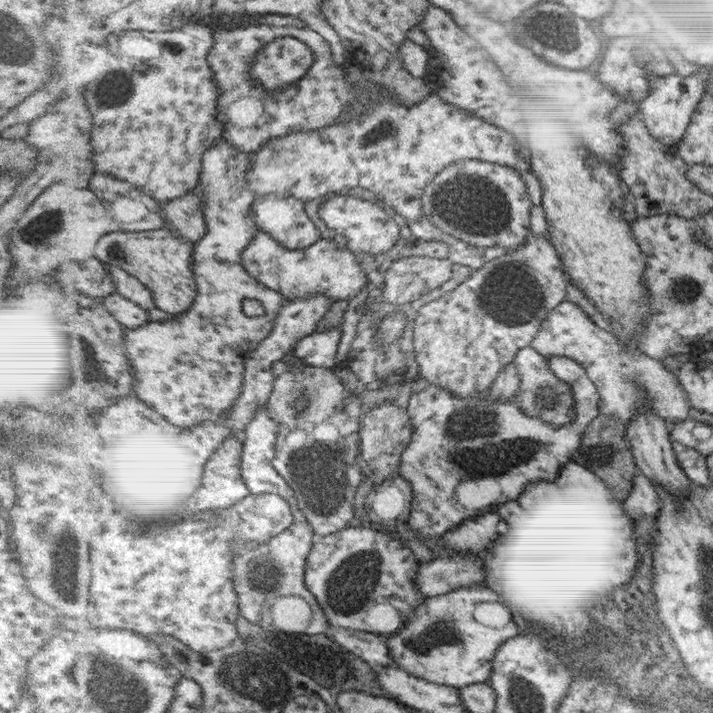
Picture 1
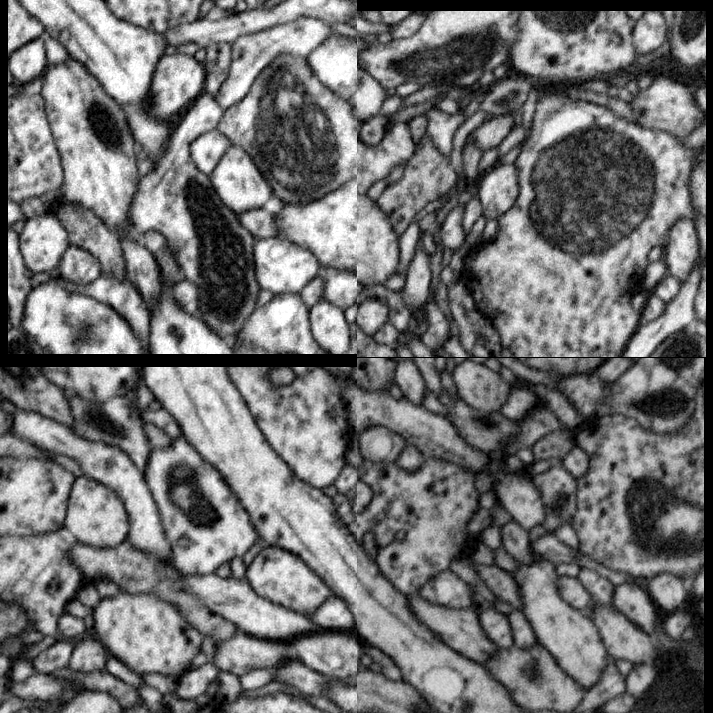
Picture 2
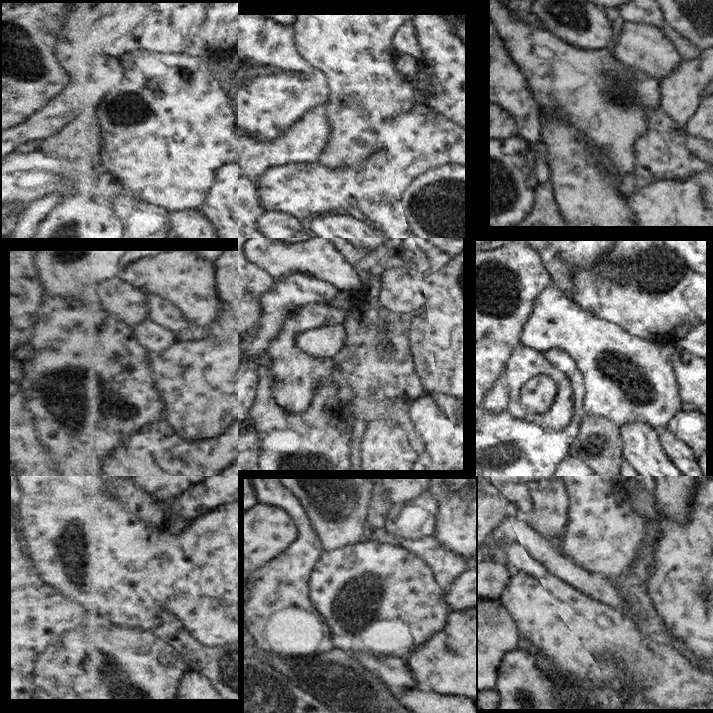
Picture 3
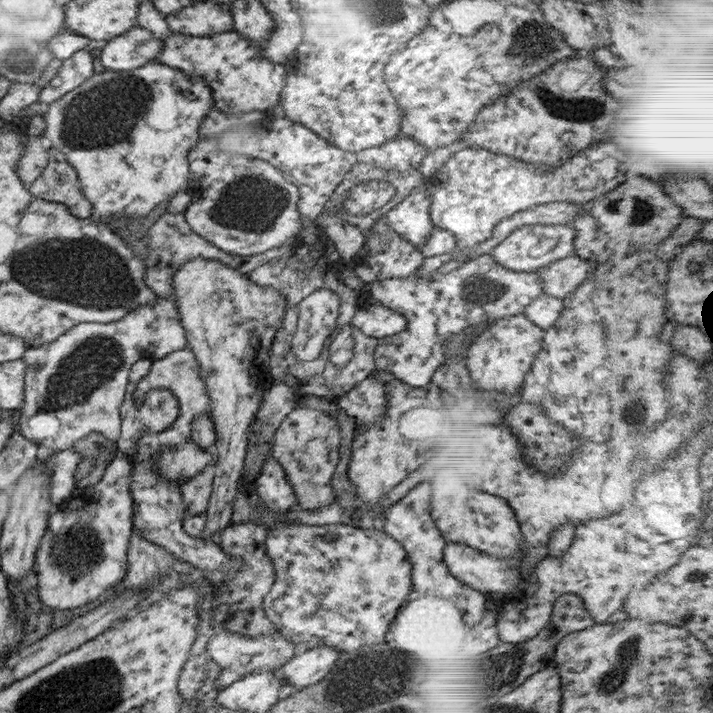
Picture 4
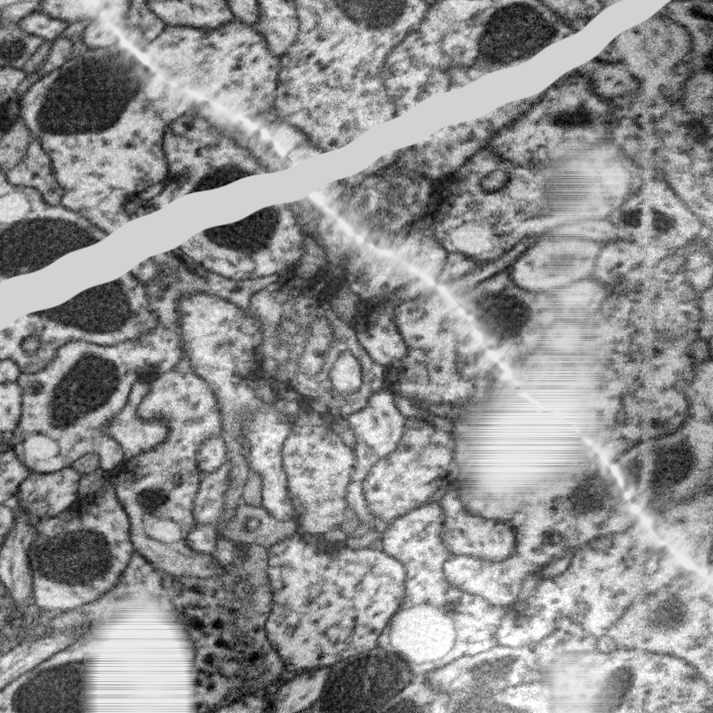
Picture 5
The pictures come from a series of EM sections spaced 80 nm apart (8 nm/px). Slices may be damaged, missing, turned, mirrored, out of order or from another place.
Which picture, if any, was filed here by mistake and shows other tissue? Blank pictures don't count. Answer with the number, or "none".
2

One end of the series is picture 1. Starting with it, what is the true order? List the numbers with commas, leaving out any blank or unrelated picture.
1, 3, 4, 5

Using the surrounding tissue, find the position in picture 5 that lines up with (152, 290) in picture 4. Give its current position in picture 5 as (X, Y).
(147, 311)

